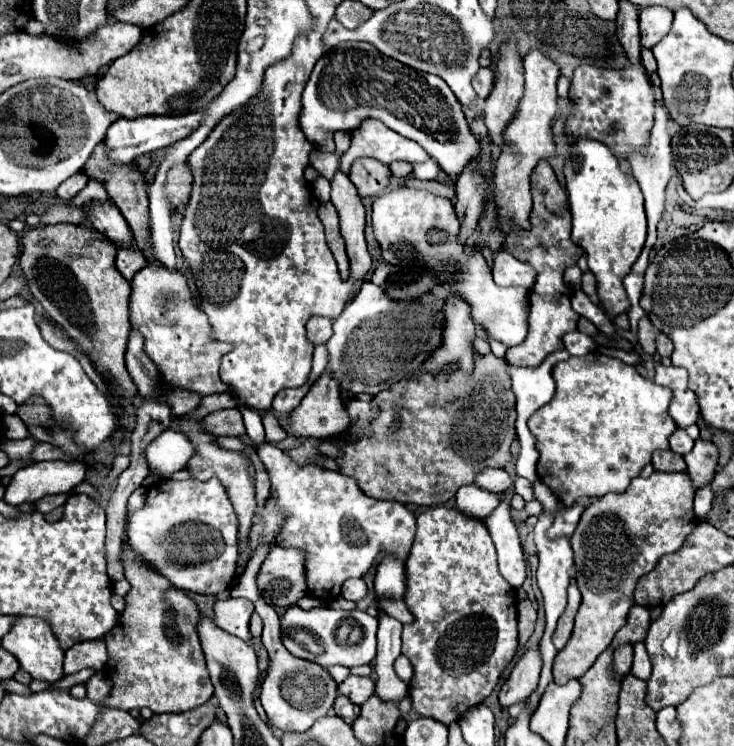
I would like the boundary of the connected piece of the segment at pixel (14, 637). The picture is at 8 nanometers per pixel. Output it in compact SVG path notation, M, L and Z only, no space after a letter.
M20 616L20 620L14 624L14 628L2 638L2 646L18 658L20 668L30 672L30 676L34 680L56 682L64 674L64 670L62 670L64 652L62 652L58 640L56 640L56 636L54 636L54 632L52 632L52 628L48 626L46 620L30 618L30 616Z

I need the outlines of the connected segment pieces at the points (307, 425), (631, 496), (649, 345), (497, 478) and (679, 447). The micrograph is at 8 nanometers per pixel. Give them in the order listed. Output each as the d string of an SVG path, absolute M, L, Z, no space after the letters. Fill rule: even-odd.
M324 370L322 376L312 384L310 392L304 396L300 406L290 414L288 418L288 434L294 436L312 436L312 438L328 438L342 434L348 428L350 416L344 408L344 402L340 398L340 384L332 376L330 370Z
M652 472L650 478L634 478L628 492L602 496L584 510L584 516L570 538L582 604L576 614L572 636L554 660L556 684L580 678L594 664L594 660L610 646L618 628L626 624L628 612L634 606L636 582L654 570L664 554L676 552L696 528L692 508L694 492L686 472Z
M642 316L640 324L638 324L638 342L640 342L640 348L646 354L656 352L656 330L654 330L654 326L652 326L648 316Z
M486 468L476 476L476 484L490 492L506 492L512 486L512 476L502 468Z
M676 430L672 436L670 436L670 450L674 450L676 454L688 454L694 446L694 440L686 434L686 430Z

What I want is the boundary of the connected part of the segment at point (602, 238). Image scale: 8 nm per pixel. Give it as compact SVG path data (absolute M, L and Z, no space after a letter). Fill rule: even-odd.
M578 140L570 144L570 158L564 164L568 202L572 212L572 240L586 252L588 268L596 276L600 304L604 306L608 316L618 316L628 310L628 296L624 296L624 276L636 262L642 252L646 240L646 214L644 214L644 198L638 188L638 182L620 170L618 158L608 152L608 146L596 140Z

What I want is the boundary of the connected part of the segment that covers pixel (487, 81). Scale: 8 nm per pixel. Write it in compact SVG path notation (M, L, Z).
M480 68L478 74L476 74L474 80L472 80L472 86L474 86L476 94L478 94L482 100L490 94L492 84L494 84L494 74L492 74L490 68Z

